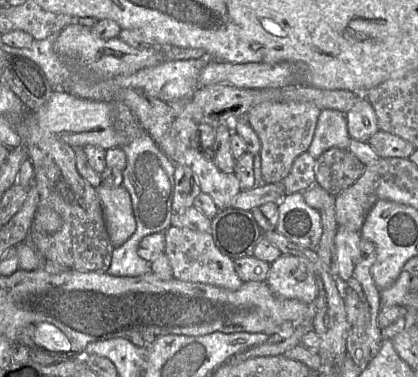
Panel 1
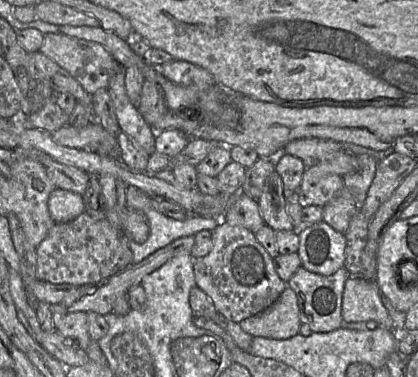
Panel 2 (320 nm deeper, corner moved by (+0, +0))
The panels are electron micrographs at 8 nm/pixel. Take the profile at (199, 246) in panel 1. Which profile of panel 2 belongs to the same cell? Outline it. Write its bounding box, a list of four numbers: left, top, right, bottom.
[194,219,288,322]

